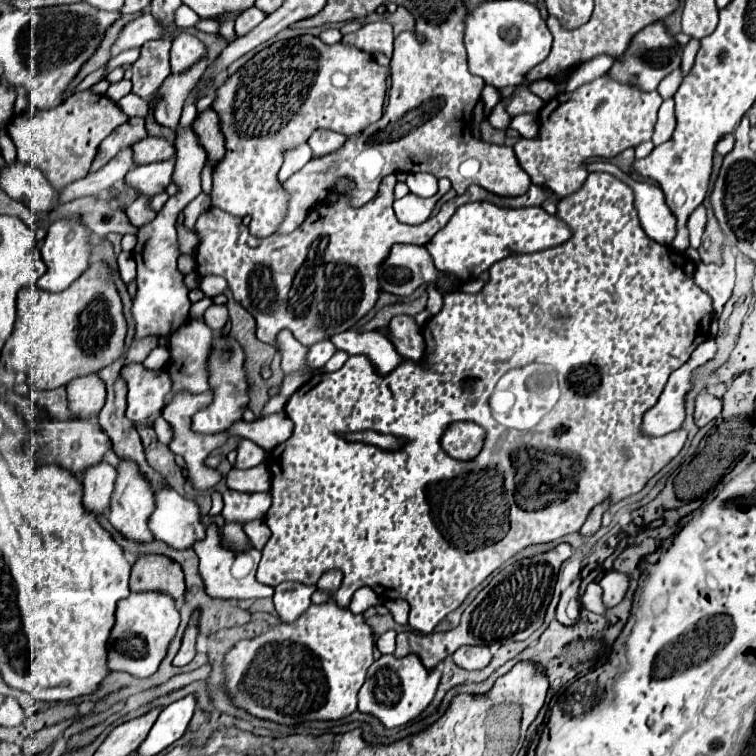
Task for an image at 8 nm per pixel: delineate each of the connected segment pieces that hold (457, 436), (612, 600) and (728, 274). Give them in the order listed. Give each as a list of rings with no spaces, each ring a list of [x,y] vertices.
[[[453,423],[445,431],[441,445],[443,449],[459,461],[469,461],[481,453],[485,443],[485,431],[477,423]]]
[[[609,571],[599,583],[603,587],[603,603],[615,607],[629,589],[629,575],[623,571]]]
[[[699,263],[695,271],[695,283],[713,299],[715,315],[719,315],[723,311],[723,305],[729,301],[733,293],[735,267],[727,267],[725,263],[721,265]]]

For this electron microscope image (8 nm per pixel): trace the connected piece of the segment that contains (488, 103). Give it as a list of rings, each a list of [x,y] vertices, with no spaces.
[[[486,84],[481,92],[481,99],[484,102],[484,115],[488,118],[492,108],[494,108],[501,99],[499,89]]]

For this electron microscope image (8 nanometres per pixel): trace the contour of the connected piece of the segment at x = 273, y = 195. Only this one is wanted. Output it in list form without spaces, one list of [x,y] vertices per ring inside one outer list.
[[[301,35],[301,37],[295,37],[295,39],[287,39],[287,41],[275,41],[271,47],[259,51],[251,61],[247,61],[241,71],[237,71],[235,75],[231,75],[225,85],[221,85],[217,89],[217,99],[213,103],[213,109],[221,115],[221,131],[225,135],[225,141],[227,141],[227,151],[225,151],[225,157],[213,167],[213,189],[211,189],[211,203],[231,215],[237,215],[237,217],[243,217],[243,215],[251,215],[251,225],[249,225],[249,233],[253,237],[269,237],[277,231],[277,225],[285,219],[285,209],[287,209],[287,203],[289,203],[289,195],[283,189],[283,185],[279,179],[277,179],[277,173],[281,169],[281,161],[283,161],[283,153],[291,147],[297,147],[297,143],[303,143],[311,137],[311,133],[315,129],[331,129],[331,131],[337,131],[337,133],[347,133],[347,135],[357,135],[365,129],[365,125],[371,125],[375,121],[381,119],[381,113],[383,113],[383,103],[385,103],[385,95],[387,95],[387,79],[389,79],[389,67],[381,67],[373,55],[353,47],[353,45],[345,45],[345,43],[335,43],[335,45],[325,45],[319,37],[313,37],[313,35]]]

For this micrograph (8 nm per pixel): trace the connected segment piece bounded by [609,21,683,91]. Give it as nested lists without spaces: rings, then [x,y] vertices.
[[[655,21],[633,37],[629,49],[623,55],[623,61],[615,63],[609,73],[613,79],[619,79],[619,81],[627,81],[633,75],[639,79],[639,87],[643,91],[655,91],[661,79],[681,65],[681,53],[683,53],[683,47],[675,41],[673,35],[669,35],[669,31],[665,29],[665,23]]]

